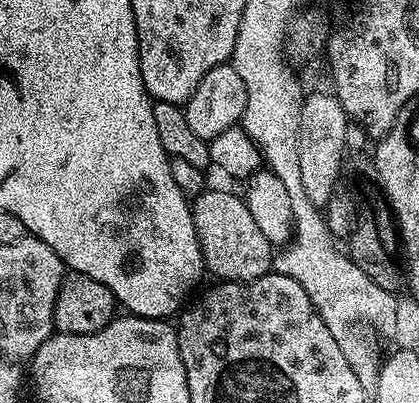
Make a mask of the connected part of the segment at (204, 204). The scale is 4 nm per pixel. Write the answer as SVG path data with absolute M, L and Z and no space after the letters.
M207 188L199 197L192 199L191 205L205 268L210 275L214 274L214 279L250 282L273 270L275 248L255 225L255 220L240 193L232 194L229 190Z

